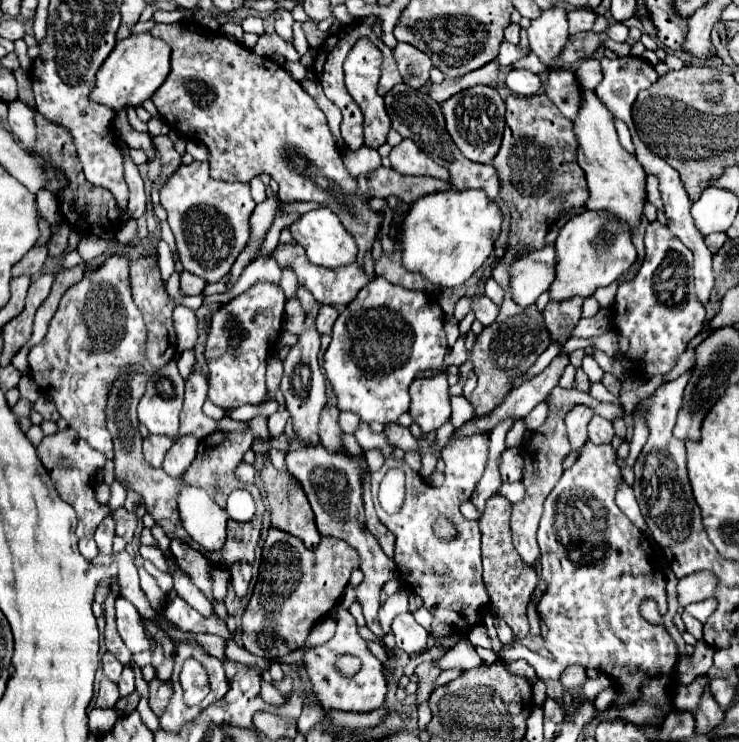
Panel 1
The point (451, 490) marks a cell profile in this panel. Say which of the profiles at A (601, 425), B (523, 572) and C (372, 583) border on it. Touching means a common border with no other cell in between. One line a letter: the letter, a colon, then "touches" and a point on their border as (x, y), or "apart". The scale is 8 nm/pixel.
A: apart
B: touches (481, 563)
C: touches (397, 567)

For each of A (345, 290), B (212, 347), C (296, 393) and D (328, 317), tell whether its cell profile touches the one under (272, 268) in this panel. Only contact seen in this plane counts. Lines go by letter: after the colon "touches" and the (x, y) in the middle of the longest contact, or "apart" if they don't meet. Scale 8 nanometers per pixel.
A: touches (276, 261)
B: touches (250, 287)
C: apart
D: apart

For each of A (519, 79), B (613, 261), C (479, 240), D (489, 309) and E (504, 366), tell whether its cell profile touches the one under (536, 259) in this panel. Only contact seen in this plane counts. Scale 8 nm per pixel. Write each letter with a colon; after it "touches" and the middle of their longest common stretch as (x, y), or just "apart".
A: apart
B: touches (554, 266)
C: apart
D: apart
E: touches (519, 304)

